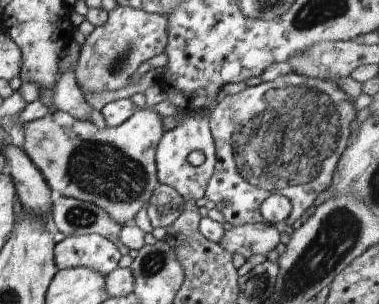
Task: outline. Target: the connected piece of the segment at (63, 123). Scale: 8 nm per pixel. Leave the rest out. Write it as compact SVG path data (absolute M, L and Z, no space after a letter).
M145 108L145 110L137 110L131 118L123 122L120 126L97 128L90 120L81 120L81 118L74 118L71 114L63 111L51 109L43 118L24 124L25 145L23 149L27 157L38 167L41 174L43 174L46 184L51 191L56 190L62 197L75 198L83 202L97 204L97 206L105 210L115 222L119 222L123 227L124 225L133 223L136 214L142 209L145 203L150 202L153 192L155 192L156 188L160 185L159 180L157 180L155 156L157 144L159 144L159 140L161 140L163 134L166 132L165 128L163 128L161 117L163 116L157 114L157 112L153 112L151 108Z

